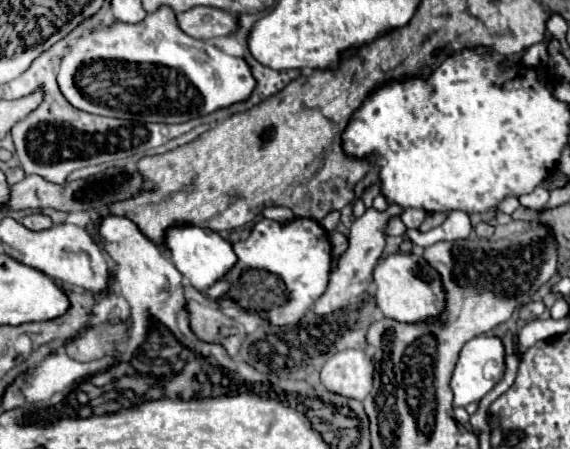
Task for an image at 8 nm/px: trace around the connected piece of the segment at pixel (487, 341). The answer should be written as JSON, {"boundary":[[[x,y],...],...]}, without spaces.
{"boundary":[[[475,336],[469,340],[457,360],[451,378],[453,390],[453,406],[467,406],[471,402],[479,402],[501,378],[505,372],[505,344],[497,336]]]}

